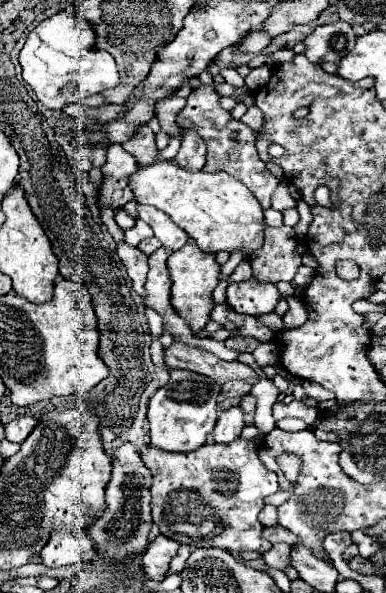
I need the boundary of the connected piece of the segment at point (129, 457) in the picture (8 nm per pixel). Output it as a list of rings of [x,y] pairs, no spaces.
[[[125,443],[115,451],[115,463],[111,481],[107,485],[107,509],[103,517],[95,521],[89,529],[89,537],[95,541],[95,549],[99,555],[123,559],[129,557],[149,545],[149,529],[151,529],[151,491],[149,485],[153,475],[141,461],[133,443]]]

